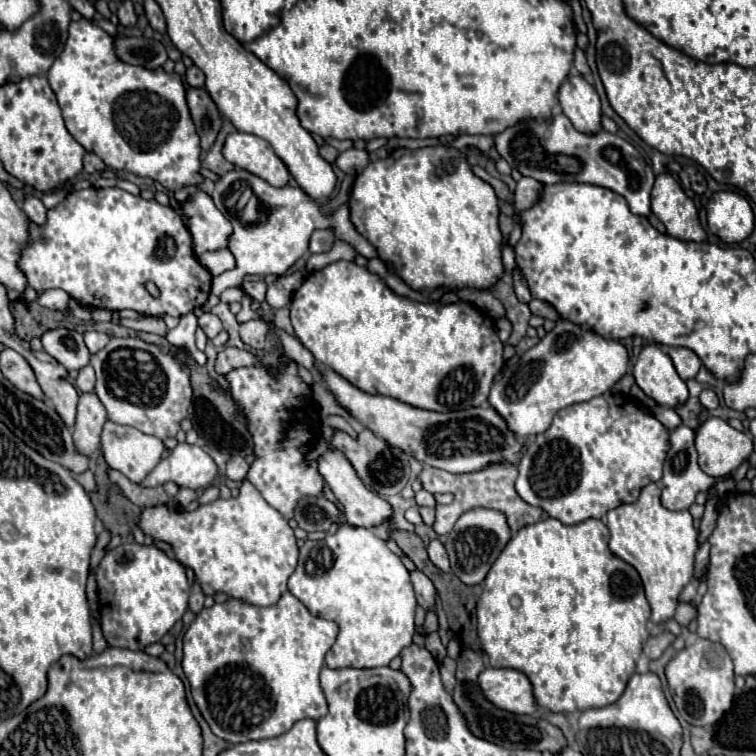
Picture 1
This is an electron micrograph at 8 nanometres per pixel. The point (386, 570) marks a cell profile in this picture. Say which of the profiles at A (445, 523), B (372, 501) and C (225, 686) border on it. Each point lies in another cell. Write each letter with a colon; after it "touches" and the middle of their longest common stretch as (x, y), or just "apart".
A: apart
B: touches (356, 526)
C: touches (317, 616)

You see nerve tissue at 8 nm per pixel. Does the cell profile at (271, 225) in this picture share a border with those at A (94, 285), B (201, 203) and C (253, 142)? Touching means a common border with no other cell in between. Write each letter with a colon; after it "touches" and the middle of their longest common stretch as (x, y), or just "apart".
A: touches (211, 284)
B: touches (224, 218)
C: touches (261, 178)

